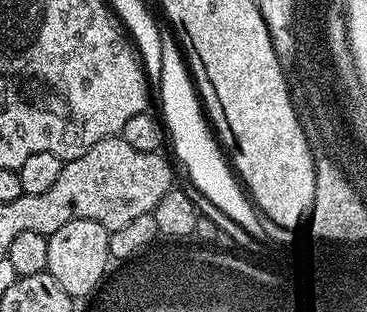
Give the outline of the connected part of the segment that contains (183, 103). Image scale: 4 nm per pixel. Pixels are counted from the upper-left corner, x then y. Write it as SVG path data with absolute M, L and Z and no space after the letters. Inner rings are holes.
M168 35L162 37L162 112L168 140L174 143L174 152L178 160L183 164L185 175L200 186L200 194L208 198L208 202L216 202L232 222L238 224L238 188L234 188L234 180L230 180L230 172L226 172L226 164L218 160L218 152L214 152L214 144L210 144L210 136L206 136L206 128L202 128L202 116L198 116L198 104L194 104L194 96L190 96L190 83L186 78L186 72L178 61L174 44Z

